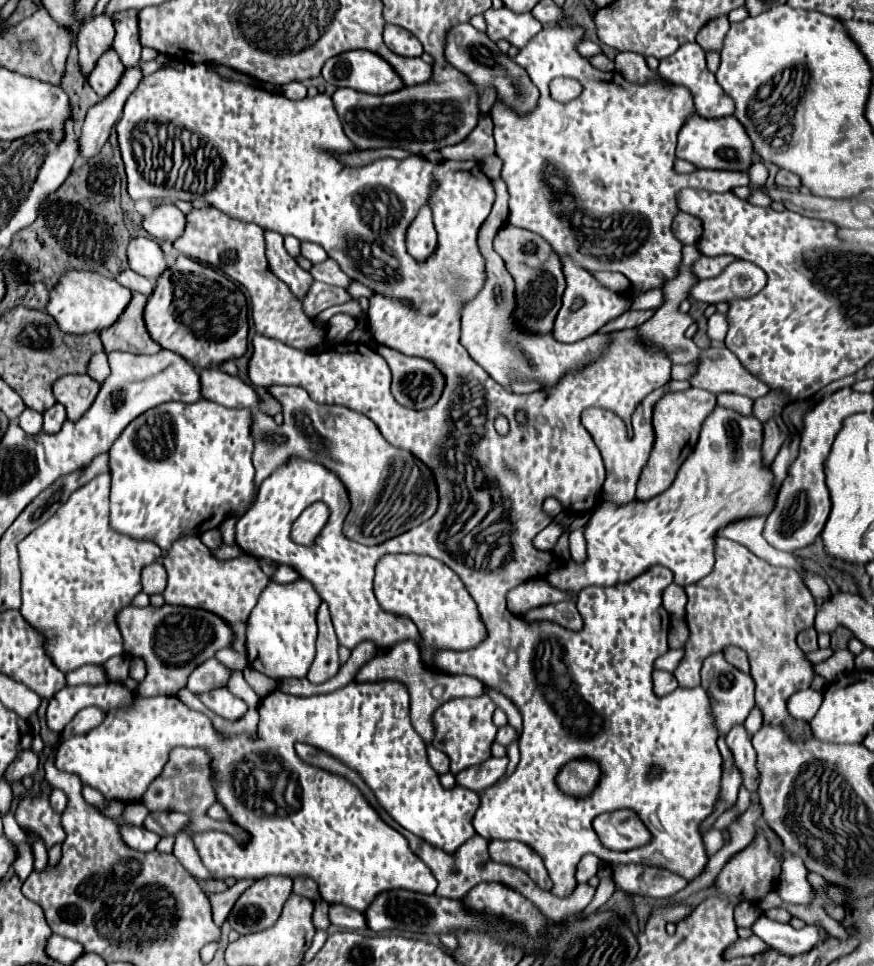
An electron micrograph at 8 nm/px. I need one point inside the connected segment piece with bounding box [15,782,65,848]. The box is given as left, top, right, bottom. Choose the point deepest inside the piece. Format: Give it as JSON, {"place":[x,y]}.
{"place":[34,815]}

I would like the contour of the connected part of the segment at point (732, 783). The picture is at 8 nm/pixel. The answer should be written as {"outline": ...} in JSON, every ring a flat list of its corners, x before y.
{"outline":[[721,736,721,738,717,740,717,744,719,744,719,750,721,750,721,756,723,756,722,789,713,814,711,814,711,816,701,824,701,828,699,828,701,834,713,826,713,822,723,813,725,808,729,808,729,806,735,804,737,794,739,794,739,788,741,788,741,774,739,774,739,770,735,768,733,754,729,752,729,748,727,748,727,744,725,744,725,736]]}

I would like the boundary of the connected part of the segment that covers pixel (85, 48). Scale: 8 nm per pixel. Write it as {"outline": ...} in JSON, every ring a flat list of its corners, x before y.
{"outline":[[105,14,91,18,89,22,85,22,81,26,79,36,77,36,77,50,79,50,81,74,85,78,95,68,99,56,103,56,103,52,107,52,111,48,113,36,115,36,113,22]]}

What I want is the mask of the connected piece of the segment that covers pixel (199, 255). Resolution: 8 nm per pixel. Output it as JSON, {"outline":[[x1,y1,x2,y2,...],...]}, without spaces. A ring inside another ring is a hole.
{"outline":[[217,208,193,210,187,216,187,228,183,236,173,246,187,258,195,258,223,270,227,276,231,276,247,288,251,296,253,322,259,334,281,340,299,350,309,350,325,342,325,330,317,328,313,320,305,316,305,312,301,310,301,302,293,298,289,288,269,270,265,260,263,228,259,228,257,224,233,220]]}

